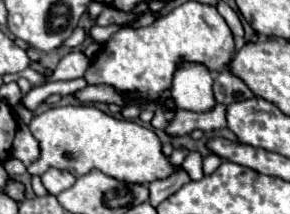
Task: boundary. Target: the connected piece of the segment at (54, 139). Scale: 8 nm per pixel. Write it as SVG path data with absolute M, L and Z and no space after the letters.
M65 105L65 107L53 107L43 111L41 115L35 115L28 125L33 137L39 141L41 145L41 157L27 167L27 171L31 175L43 175L47 169L57 167L63 171L73 173L75 177L81 177L85 173L91 173L93 169L117 179L117 181L125 181L125 183L135 183L135 185L149 185L155 179L165 179L171 173L175 173L179 167L171 163L171 159L163 153L161 149L161 141L155 135L153 129L141 127L135 121L129 119L115 119L107 113L103 113L101 109L97 109L95 105Z

